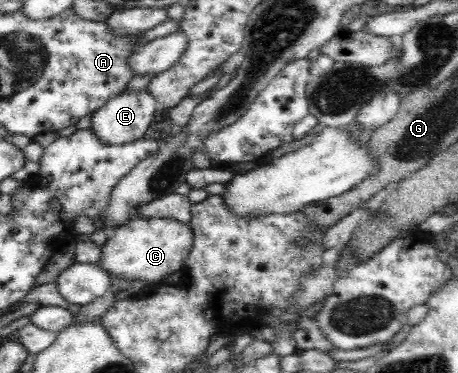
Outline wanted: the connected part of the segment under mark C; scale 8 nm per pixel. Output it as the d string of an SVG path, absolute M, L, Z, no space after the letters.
M153 217L131 219L122 226L112 230L101 248L101 259L97 265L104 269L110 279L128 279L130 282L157 283L165 282L171 273L181 272L189 253L193 251L194 232L186 222L171 217Z

